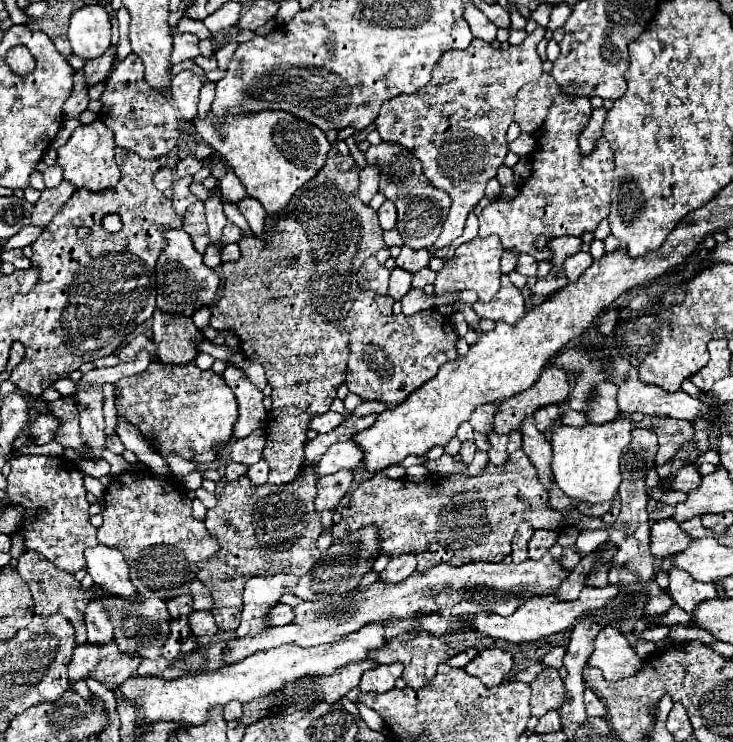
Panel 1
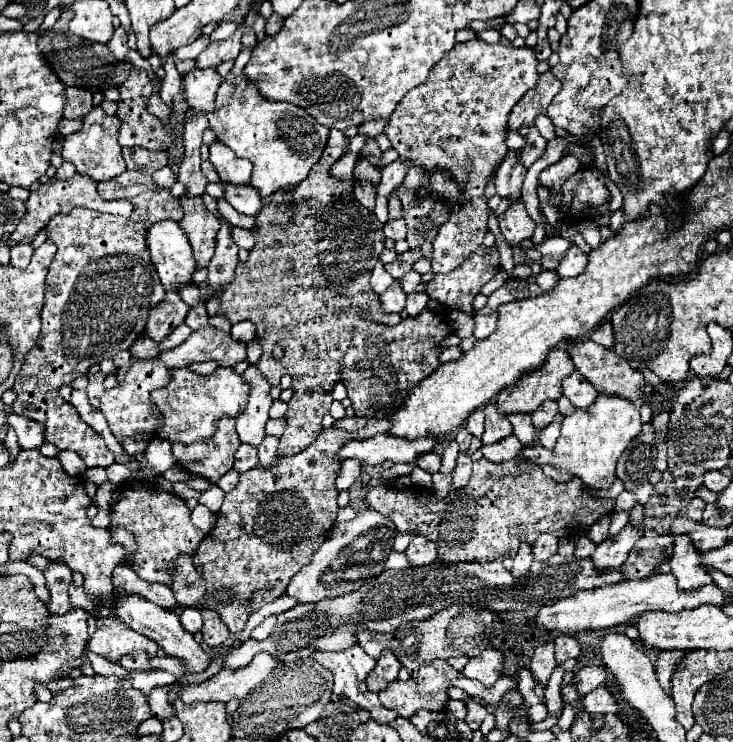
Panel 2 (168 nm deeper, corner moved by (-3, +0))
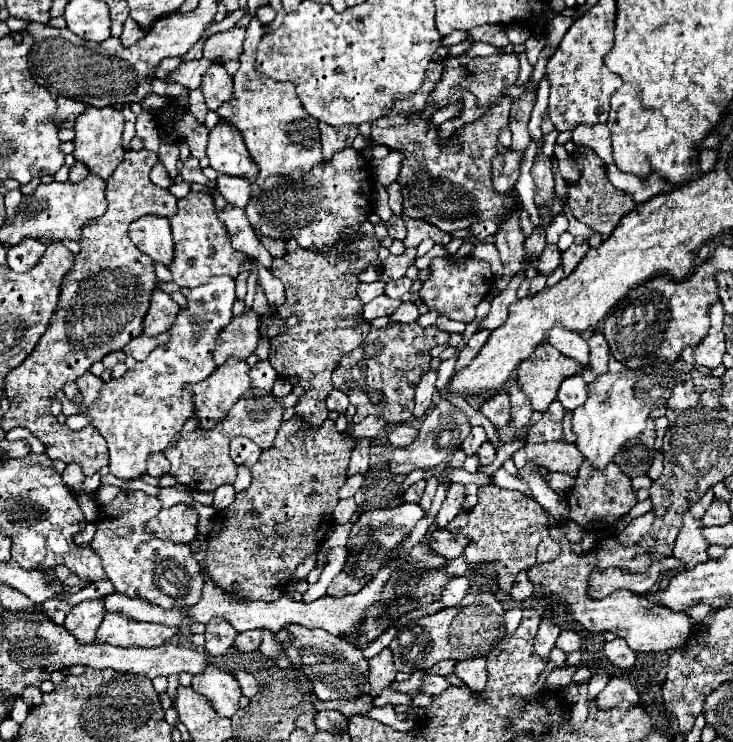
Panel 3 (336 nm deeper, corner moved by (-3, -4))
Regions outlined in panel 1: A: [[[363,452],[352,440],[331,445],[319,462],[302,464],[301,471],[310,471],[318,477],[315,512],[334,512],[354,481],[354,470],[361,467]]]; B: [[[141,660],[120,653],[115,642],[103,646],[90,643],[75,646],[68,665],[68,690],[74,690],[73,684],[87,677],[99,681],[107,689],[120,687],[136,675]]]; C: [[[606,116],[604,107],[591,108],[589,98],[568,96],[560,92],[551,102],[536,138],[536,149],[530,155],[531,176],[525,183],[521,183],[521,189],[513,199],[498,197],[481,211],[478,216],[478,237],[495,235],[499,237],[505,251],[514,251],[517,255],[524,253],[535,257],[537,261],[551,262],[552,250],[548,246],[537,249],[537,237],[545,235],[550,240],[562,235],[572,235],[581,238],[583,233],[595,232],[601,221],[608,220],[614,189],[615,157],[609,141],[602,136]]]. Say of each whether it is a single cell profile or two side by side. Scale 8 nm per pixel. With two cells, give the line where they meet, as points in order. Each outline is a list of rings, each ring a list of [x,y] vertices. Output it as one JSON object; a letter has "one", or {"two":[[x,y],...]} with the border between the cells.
{"A":{"two":[[353,470],[341,469],[318,478]]},"B":"one","C":{"two":[[594,109],[579,134],[578,147],[583,153],[589,152],[601,135]]}}

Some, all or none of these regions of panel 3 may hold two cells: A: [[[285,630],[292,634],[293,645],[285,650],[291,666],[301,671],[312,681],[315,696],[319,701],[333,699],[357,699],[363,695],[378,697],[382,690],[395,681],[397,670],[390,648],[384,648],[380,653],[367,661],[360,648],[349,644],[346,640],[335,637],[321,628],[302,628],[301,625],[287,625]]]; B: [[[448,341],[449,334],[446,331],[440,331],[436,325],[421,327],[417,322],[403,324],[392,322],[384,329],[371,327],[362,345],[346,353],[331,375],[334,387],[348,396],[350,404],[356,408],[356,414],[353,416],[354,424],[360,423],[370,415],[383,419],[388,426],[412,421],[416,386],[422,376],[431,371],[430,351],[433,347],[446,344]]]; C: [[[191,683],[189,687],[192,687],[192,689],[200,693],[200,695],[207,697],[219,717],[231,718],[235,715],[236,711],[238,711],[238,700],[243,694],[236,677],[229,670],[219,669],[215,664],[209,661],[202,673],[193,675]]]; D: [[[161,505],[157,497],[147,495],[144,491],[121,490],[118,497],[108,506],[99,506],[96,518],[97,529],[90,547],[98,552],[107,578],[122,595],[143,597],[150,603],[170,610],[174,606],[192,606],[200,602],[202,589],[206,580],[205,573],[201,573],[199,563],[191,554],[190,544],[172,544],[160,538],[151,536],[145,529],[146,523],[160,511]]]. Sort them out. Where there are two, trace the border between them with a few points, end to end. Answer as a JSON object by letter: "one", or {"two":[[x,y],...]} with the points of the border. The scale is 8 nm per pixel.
{"A":{"two":[[369,661],[369,672],[367,674],[369,693]]},"B":"one","C":"one","D":"one"}

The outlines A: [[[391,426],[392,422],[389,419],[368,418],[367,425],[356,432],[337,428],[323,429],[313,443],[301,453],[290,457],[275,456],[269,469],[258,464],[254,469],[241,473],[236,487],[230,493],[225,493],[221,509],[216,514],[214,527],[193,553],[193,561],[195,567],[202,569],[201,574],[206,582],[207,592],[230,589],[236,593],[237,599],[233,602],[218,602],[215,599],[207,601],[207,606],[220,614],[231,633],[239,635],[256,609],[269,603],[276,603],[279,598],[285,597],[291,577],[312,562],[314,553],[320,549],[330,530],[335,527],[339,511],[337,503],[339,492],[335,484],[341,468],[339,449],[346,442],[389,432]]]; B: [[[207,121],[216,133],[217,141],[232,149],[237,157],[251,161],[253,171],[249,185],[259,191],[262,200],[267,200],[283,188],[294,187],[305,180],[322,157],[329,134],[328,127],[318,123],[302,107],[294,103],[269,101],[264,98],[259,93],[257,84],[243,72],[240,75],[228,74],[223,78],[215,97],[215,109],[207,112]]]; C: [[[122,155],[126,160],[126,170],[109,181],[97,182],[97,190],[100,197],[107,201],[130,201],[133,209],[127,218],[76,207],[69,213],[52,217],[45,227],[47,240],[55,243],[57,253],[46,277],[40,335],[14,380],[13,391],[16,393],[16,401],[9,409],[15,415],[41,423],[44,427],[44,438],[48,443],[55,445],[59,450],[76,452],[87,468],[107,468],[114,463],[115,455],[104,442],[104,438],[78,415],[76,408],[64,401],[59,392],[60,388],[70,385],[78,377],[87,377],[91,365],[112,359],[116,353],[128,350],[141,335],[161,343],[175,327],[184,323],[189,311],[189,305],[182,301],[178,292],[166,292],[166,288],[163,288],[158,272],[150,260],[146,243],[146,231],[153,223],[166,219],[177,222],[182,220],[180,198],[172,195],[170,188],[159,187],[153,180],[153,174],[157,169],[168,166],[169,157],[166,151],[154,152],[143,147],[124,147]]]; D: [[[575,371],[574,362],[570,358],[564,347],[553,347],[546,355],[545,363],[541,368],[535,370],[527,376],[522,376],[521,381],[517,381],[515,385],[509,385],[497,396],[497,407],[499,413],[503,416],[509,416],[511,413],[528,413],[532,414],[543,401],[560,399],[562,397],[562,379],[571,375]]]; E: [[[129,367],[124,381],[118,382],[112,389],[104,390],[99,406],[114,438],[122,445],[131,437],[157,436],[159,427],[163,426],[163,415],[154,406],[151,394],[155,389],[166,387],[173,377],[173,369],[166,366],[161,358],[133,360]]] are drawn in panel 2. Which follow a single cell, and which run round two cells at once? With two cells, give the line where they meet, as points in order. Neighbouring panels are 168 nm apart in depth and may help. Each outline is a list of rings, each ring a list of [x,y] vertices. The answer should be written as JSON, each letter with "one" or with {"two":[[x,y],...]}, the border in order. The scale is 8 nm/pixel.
{"A":"one","B":"one","C":{"two":[[167,292],[149,311],[145,319],[144,334]]},"D":"one","E":"one"}

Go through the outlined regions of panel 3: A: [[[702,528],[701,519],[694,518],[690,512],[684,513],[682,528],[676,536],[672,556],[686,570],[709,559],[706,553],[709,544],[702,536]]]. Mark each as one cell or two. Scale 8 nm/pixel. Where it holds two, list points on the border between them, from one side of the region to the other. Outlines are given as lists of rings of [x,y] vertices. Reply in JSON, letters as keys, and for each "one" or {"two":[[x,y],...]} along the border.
{"A":"one"}

